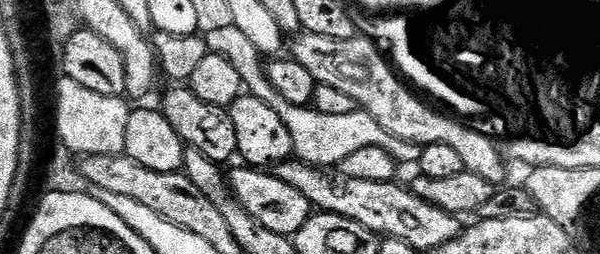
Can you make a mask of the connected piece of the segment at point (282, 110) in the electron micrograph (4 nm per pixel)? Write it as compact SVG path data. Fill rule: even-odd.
M234 23L225 29L216 29L204 38L207 52L225 57L233 68L240 72L243 88L260 101L264 101L264 105L272 108L276 117L284 121L288 133L292 133L294 155L309 167L334 169L345 159L352 157L352 153L369 147L384 149L384 153L392 156L394 162L399 165L405 165L405 163L416 165L420 161L423 144L404 141L404 137L396 137L393 133L388 133L388 129L384 129L384 125L380 125L380 121L376 121L376 117L372 117L367 111L359 109L343 114L320 113L314 110L313 106L301 107L292 105L292 101L284 101L284 97L280 97L280 93L276 93L276 89L268 85L263 55L258 52L256 45L252 45L252 41L248 41L248 36L242 30L236 29Z

